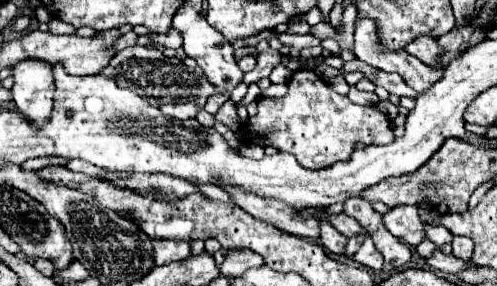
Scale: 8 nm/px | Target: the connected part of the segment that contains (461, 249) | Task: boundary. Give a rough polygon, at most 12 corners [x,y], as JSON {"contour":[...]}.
{"contour":[[454,236],[452,254],[470,260],[474,242],[470,238]]}

